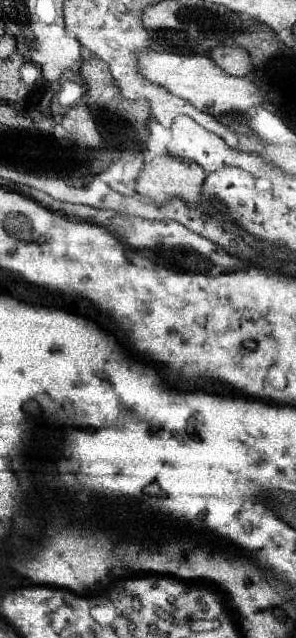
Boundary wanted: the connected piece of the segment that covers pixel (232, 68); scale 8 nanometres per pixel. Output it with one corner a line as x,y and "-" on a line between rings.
217,47
211,51
211,59
229,75
245,77
253,69
251,55
243,47

